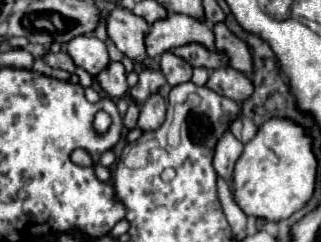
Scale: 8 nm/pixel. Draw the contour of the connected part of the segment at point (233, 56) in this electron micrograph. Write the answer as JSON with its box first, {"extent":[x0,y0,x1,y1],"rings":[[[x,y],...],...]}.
{"extent":[213,24,253,74],"rings":[[[215,24],[213,32],[215,32],[215,44],[219,50],[225,52],[229,66],[241,74],[253,74],[253,60],[247,44],[239,40],[233,32],[229,32],[225,24]]]}

